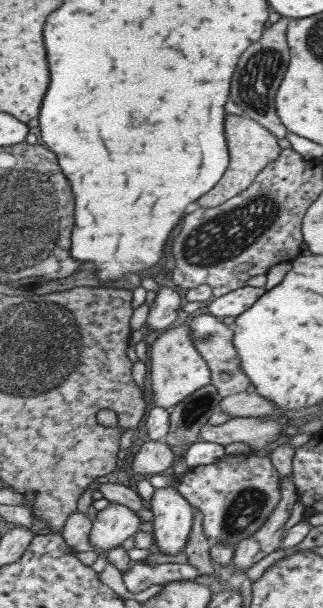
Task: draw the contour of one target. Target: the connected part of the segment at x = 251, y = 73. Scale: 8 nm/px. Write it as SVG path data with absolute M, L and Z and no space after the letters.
M281 18L263 30L261 38L253 46L249 46L249 50L247 50L249 60L243 64L239 62L235 66L235 72L231 78L231 90L229 90L231 102L235 102L239 106L243 111L243 116L264 126L277 139L283 138L287 134L286 128L277 118L274 107L277 84L279 84L279 80L288 66L287 60L289 60L287 42L285 42L285 28L287 28L287 18Z

